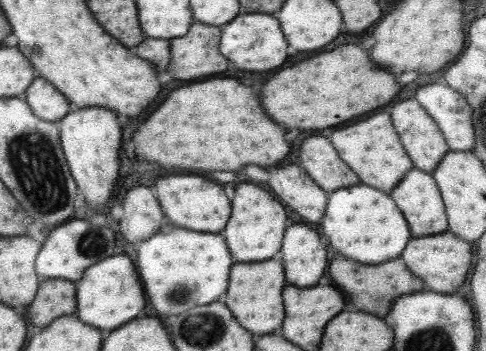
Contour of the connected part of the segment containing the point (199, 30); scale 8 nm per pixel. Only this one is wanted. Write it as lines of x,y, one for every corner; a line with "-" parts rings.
193,21
182,37
169,40
170,63
166,73
174,79
198,79
222,73
226,59
218,51
220,29

